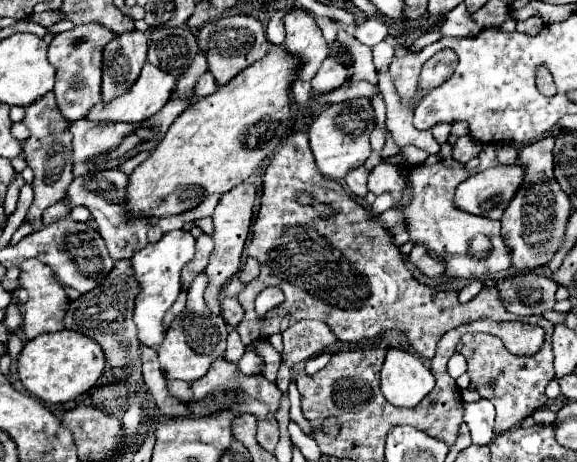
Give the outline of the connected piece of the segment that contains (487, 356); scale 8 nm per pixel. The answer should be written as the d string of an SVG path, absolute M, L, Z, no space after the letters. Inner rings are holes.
M535 317L535 325L541 325L547 333L543 349L535 353L533 357L515 357L511 355L501 339L495 339L493 335L465 335L459 341L457 351L467 359L469 363L469 379L475 391L489 399L497 409L497 421L495 421L495 433L503 433L507 429L517 427L525 417L529 417L535 409L543 407L547 403L545 385L555 377L553 371L553 347L551 347L551 335L553 335L553 323L545 317ZM495 379L495 389L489 389L489 381Z

